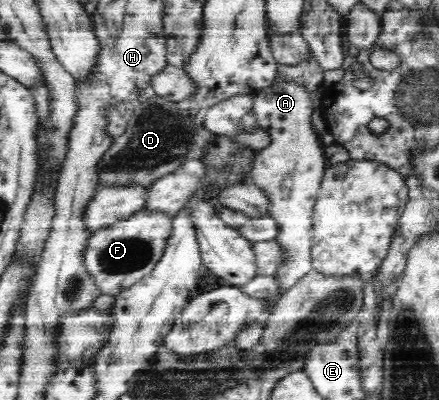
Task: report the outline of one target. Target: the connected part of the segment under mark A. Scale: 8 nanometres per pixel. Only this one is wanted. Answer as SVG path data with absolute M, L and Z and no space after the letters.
M277 78L271 85L257 91L254 104L258 123L265 132L270 134L272 141L267 147L258 151L254 167L244 182L256 184L269 195L268 213L280 224L280 231L276 239L286 248L288 259L282 264L282 267L279 267L275 275L281 281L283 291L295 286L301 278L314 269L311 254L313 209L318 199L318 192L321 188L326 168L329 166L326 162L324 146L320 141L321 137L315 133L311 124L313 113L317 109L319 108L315 107L315 101L313 101L307 85L305 83L297 83L295 79Z

